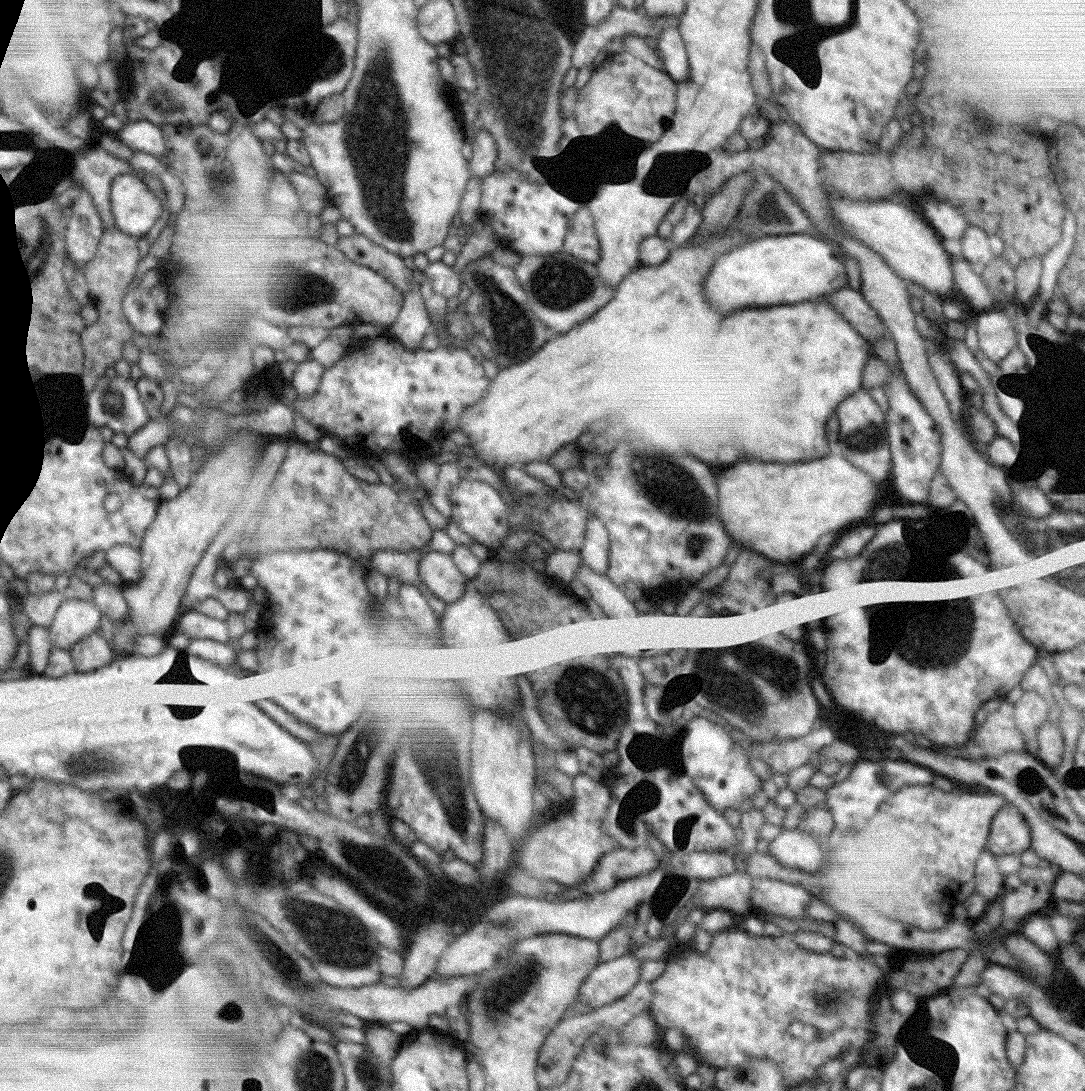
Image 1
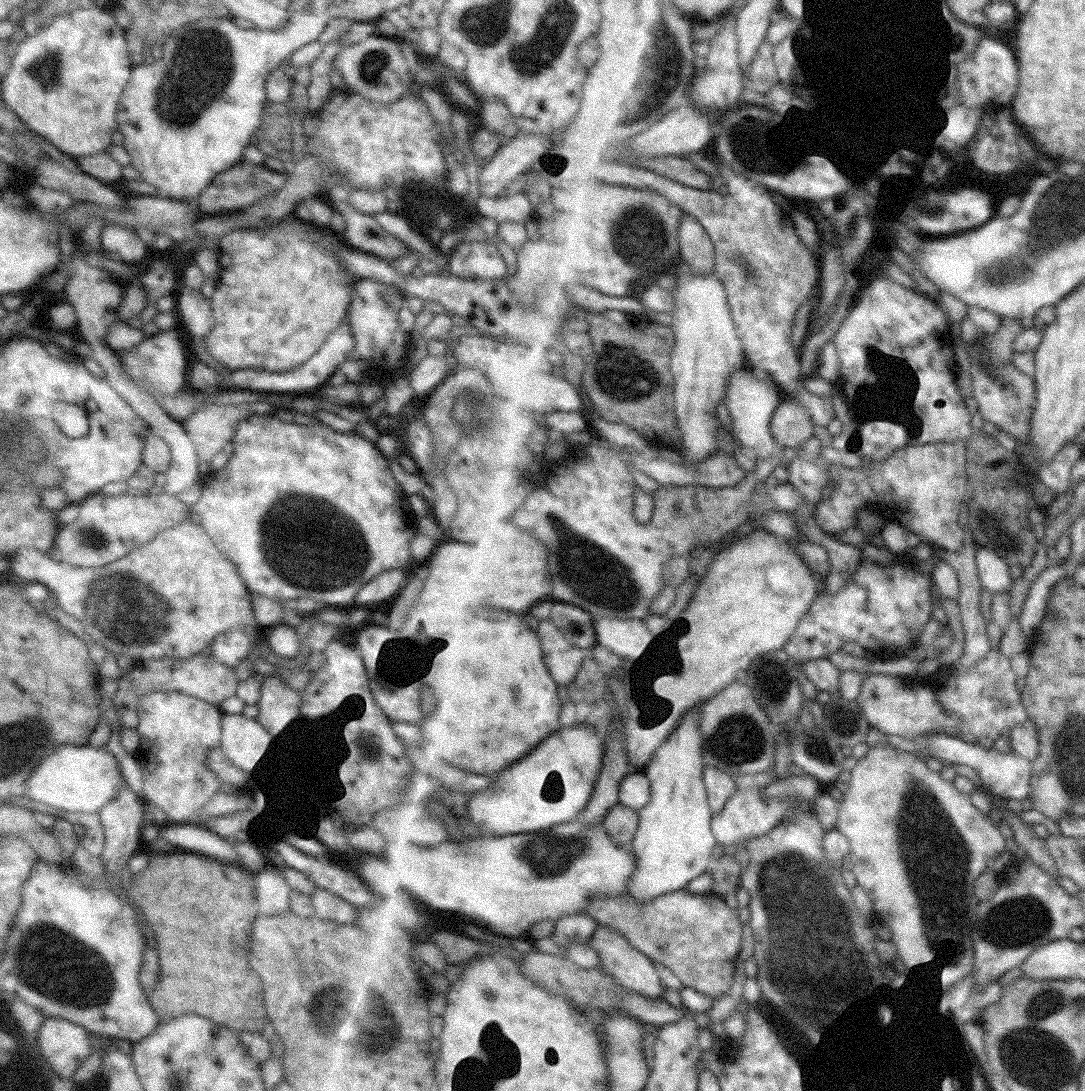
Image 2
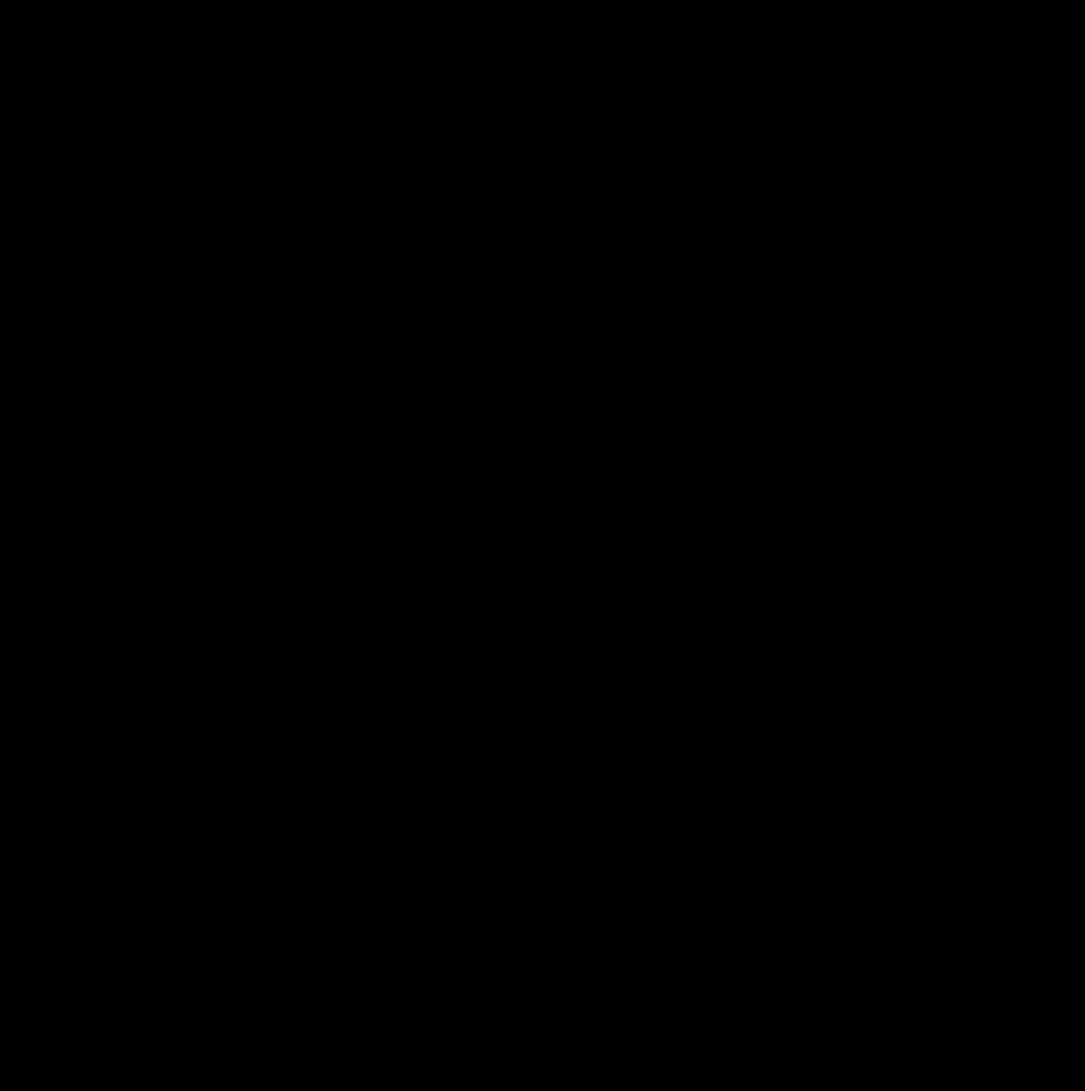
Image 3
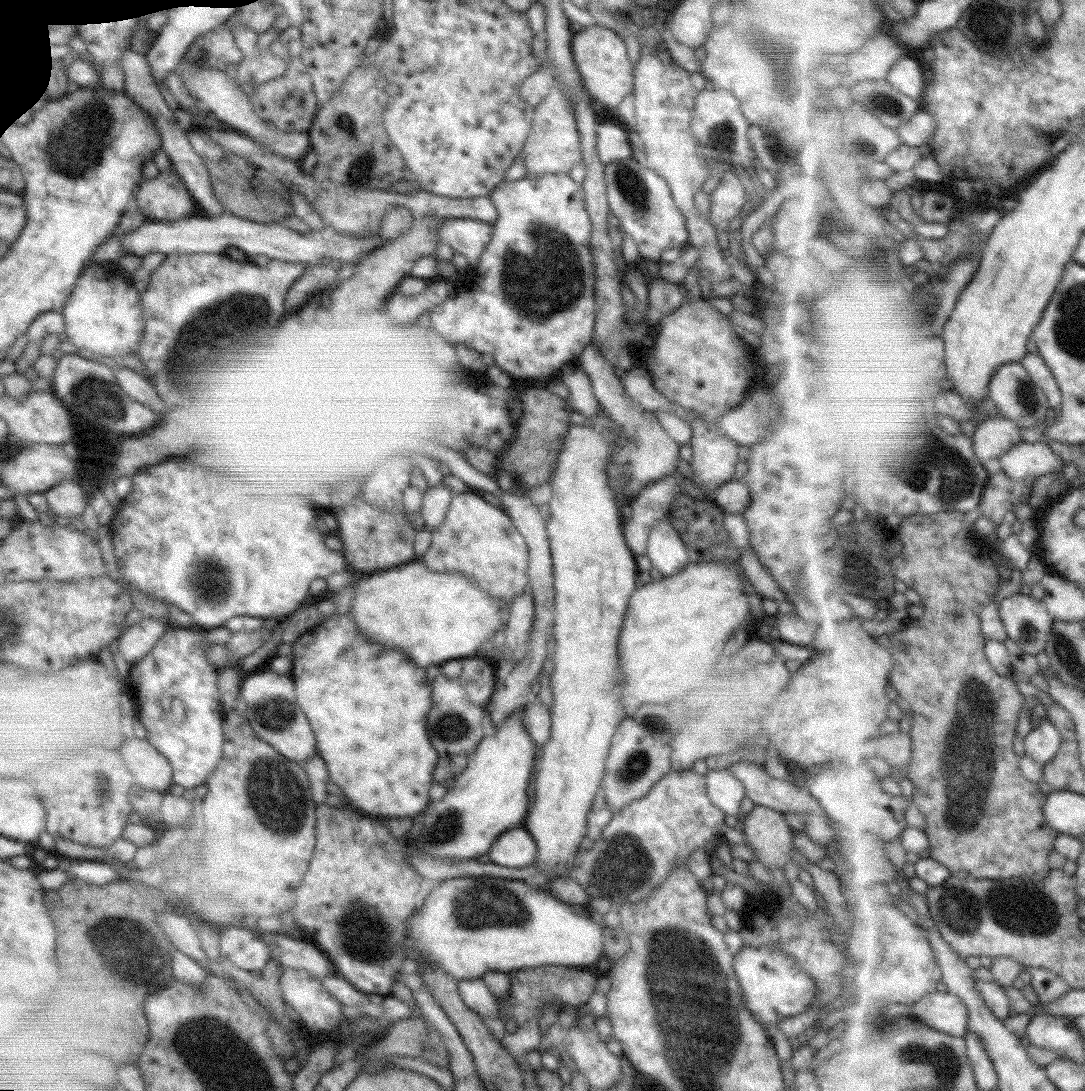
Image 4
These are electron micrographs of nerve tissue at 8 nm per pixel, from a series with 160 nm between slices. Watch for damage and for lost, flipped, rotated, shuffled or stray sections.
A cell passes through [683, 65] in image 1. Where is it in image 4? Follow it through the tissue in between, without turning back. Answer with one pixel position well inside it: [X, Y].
[474, 992]

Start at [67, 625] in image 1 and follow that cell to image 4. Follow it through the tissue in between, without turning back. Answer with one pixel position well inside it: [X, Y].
[993, 438]

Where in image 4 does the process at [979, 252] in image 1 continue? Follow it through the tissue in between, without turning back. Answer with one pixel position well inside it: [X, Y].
[245, 948]

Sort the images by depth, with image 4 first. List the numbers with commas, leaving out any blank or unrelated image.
4, 2, 1

